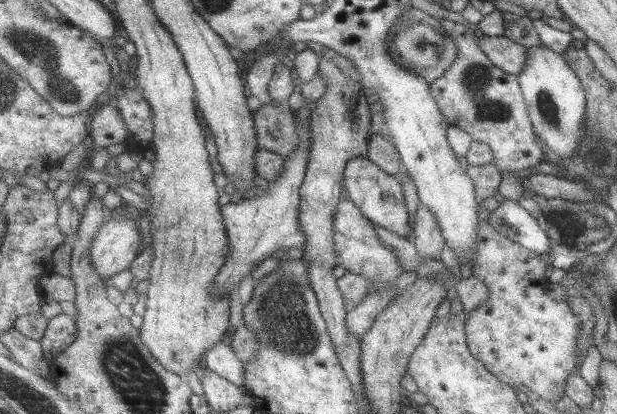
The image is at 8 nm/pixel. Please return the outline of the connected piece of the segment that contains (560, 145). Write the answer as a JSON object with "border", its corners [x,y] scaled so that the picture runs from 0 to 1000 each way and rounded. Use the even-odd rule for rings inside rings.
{"border":[[[882,109],[854,116],[848,162],[836,181],[864,319],[878,338],[882,357],[906,379],[922,379],[938,345],[948,268],[948,227],[932,174],[908,128]]]}

